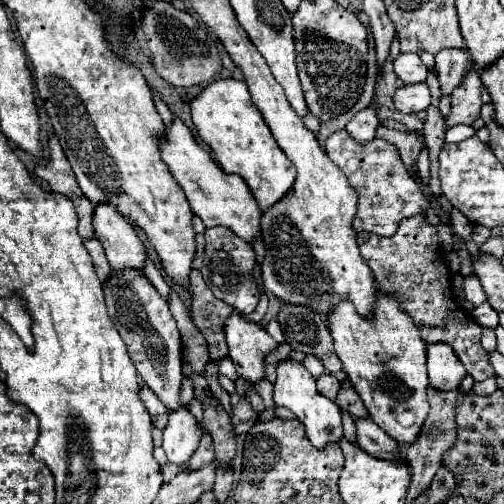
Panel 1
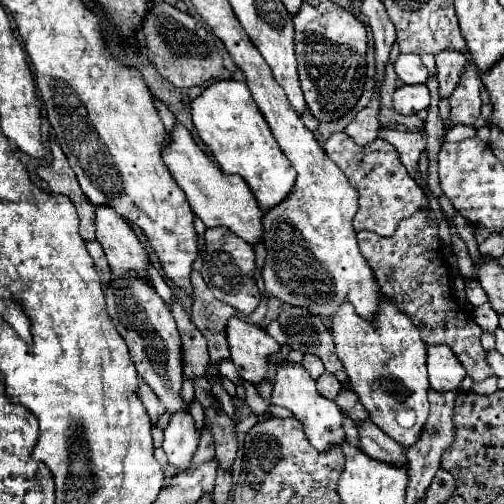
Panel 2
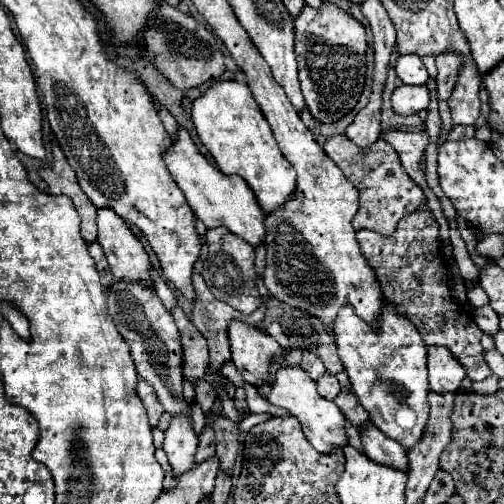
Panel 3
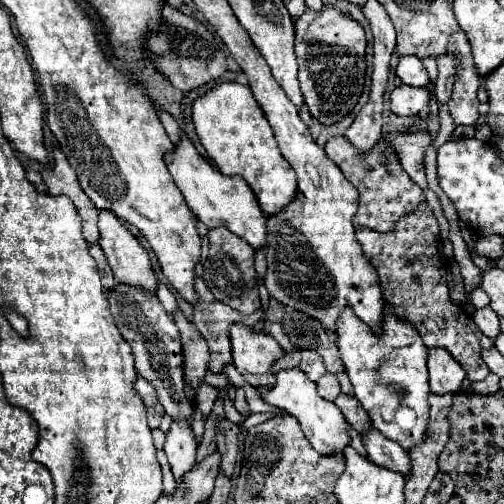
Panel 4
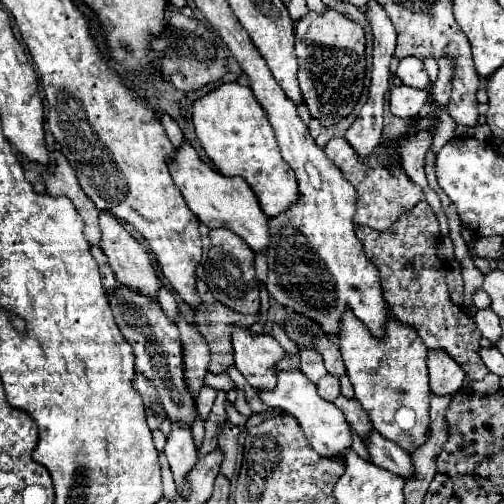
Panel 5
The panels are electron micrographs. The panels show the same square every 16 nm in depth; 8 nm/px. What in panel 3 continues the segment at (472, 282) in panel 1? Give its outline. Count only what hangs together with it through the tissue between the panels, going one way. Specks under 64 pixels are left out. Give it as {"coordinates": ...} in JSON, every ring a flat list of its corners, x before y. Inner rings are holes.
{"coordinates":[[474,286,472,290,468,290,468,300,470,300,470,304,476,306,476,308,488,304,488,296,486,296,486,292,484,292,480,286]]}

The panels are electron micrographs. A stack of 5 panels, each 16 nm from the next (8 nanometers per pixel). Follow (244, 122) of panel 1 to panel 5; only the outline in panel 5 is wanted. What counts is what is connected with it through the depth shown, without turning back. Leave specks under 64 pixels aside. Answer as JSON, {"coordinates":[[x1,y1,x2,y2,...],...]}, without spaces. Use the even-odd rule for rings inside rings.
{"coordinates":[[238,82,220,84,216,90,194,102,192,120,196,136,214,168,224,176,244,178,258,196,258,202,268,218,286,212,298,202,296,176,280,156,268,116,248,86]]}

